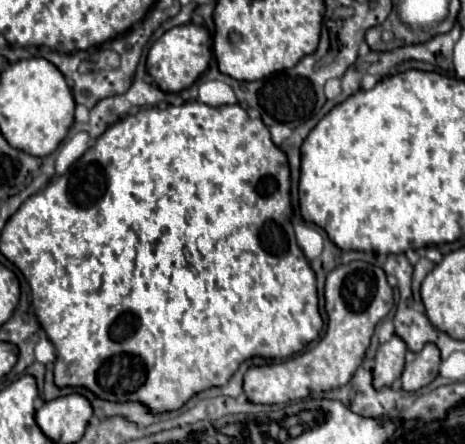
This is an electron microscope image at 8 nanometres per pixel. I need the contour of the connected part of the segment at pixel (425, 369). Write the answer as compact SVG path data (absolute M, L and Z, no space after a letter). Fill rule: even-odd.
M426 344L414 358L414 362L404 366L402 372L402 388L408 392L420 390L428 386L438 376L440 352L434 344Z

